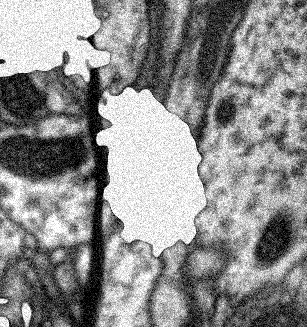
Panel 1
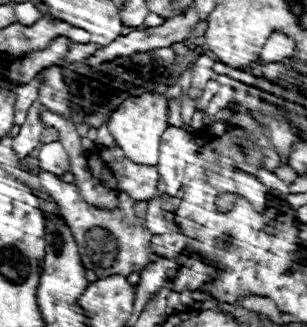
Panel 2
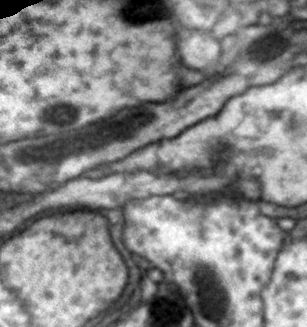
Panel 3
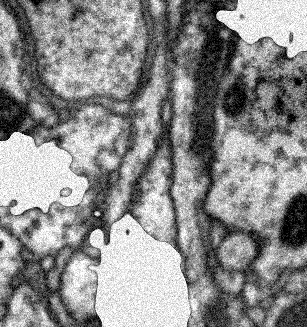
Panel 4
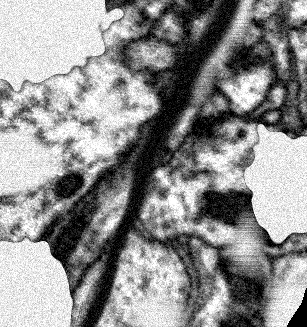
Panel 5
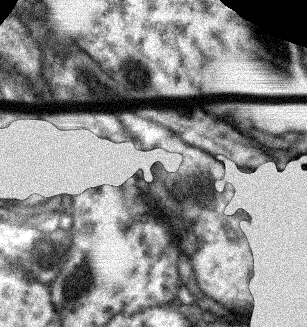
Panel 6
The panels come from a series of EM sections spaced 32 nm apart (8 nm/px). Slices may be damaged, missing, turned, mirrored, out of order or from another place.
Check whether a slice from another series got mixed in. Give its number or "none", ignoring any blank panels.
2

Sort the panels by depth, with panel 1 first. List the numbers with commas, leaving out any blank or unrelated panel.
1, 5, 4, 3, 6

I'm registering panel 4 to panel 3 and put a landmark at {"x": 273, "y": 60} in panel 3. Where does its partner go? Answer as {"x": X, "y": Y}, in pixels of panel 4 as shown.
{"x": 202, "y": 314}

